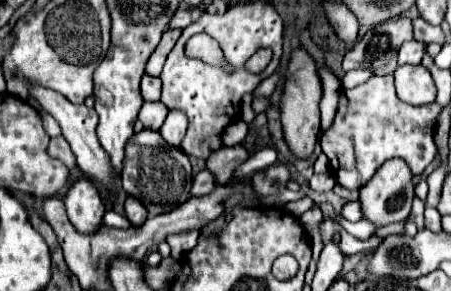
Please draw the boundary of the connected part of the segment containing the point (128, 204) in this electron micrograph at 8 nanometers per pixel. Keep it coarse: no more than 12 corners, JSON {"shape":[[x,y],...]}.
{"shape":[[133,196],[125,200],[125,216],[141,226],[147,210]]}

